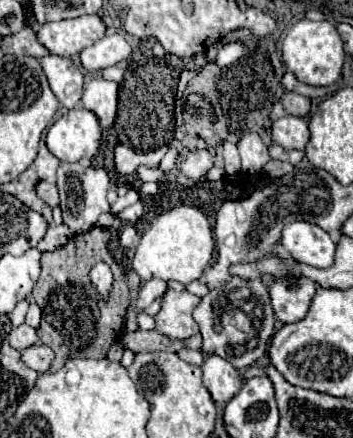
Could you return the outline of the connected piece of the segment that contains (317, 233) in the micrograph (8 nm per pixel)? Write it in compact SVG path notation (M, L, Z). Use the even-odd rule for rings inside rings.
M289 222L283 228L281 244L285 250L303 264L315 268L329 268L335 256L335 242L329 234L309 222Z

